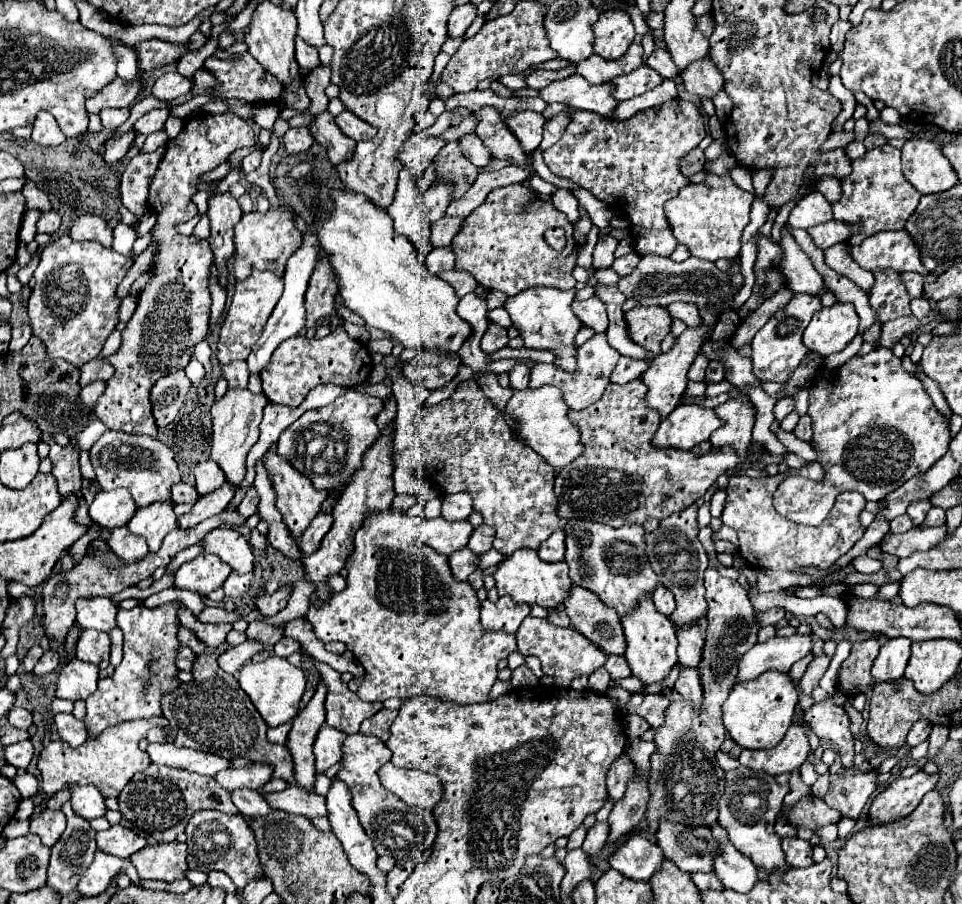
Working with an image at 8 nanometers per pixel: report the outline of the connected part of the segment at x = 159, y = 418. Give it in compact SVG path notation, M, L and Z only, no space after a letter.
M184 371L170 373L154 383L150 391L150 399L152 399L152 413L158 427L166 427L170 421L174 421L190 387L192 383Z

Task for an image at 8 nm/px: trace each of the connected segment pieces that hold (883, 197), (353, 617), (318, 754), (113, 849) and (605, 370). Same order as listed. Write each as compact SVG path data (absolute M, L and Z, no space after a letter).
M888 143L882 147L870 149L864 157L854 161L850 177L842 179L842 191L844 191L842 199L832 205L834 219L862 225L862 231L848 239L854 245L872 233L902 227L906 223L906 219L914 213L914 209L922 197L922 193L918 193L918 189L914 189L902 175L900 149L896 149Z
M390 509L382 511L382 513L374 513L370 515L362 529L356 533L356 549L354 555L348 557L346 561L346 569L348 569L348 577L346 577L346 589L340 593L332 593L328 597L328 601L324 601L322 605L310 605L306 619L312 623L316 637L322 643L330 643L330 641L342 641L346 643L346 647L354 653L354 657L360 661L360 665L364 667L366 678L358 689L358 695L364 701L386 701L390 697L396 697L400 701L416 697L416 695L428 695L428 697L436 697L436 699L444 699L444 701L454 701L454 703L482 703L488 701L488 693L496 681L496 673L498 673L498 661L508 657L512 651L516 651L516 637L514 635L506 635L506 633L486 633L480 627L480 601L476 597L476 593L470 589L468 583L460 583L454 581L450 567L448 567L448 557L442 557L440 553L434 553L434 549L428 549L426 545L418 543L414 539L414 535L410 533L410 519L404 513L392 513Z
M322 725L322 729L318 731L316 743L314 743L314 757L316 757L316 773L324 773L326 769L330 769L338 759L340 759L340 751L342 751L342 741L348 735L342 733L340 729Z
M112 825L106 831L96 833L96 843L102 853L110 853L114 857L130 857L132 853L146 847L146 839L138 837L130 829L122 825Z
M594 333L584 345L578 347L578 371L576 373L564 373L562 369L554 367L552 363L534 363L532 365L532 377L530 387L542 387L542 385L554 385L562 391L564 401L570 409L584 409L598 401L602 397L606 385L610 383L610 373L614 371L616 363L620 359L620 353L612 349L612 345L606 341L606 333Z

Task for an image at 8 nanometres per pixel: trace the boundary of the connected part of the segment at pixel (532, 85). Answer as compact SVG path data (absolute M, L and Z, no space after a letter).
M574 65L572 67L566 67L566 69L560 69L560 71L544 71L544 69L536 69L534 73L530 73L526 77L526 87L528 89L544 89L546 85L550 85L552 81L558 81L558 79L564 79L568 75L574 73Z

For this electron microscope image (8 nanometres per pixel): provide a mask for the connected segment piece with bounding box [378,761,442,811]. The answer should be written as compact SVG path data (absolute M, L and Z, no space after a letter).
M388 761L378 769L378 777L382 785L396 797L426 811L432 811L442 797L440 779L418 769L400 769Z

